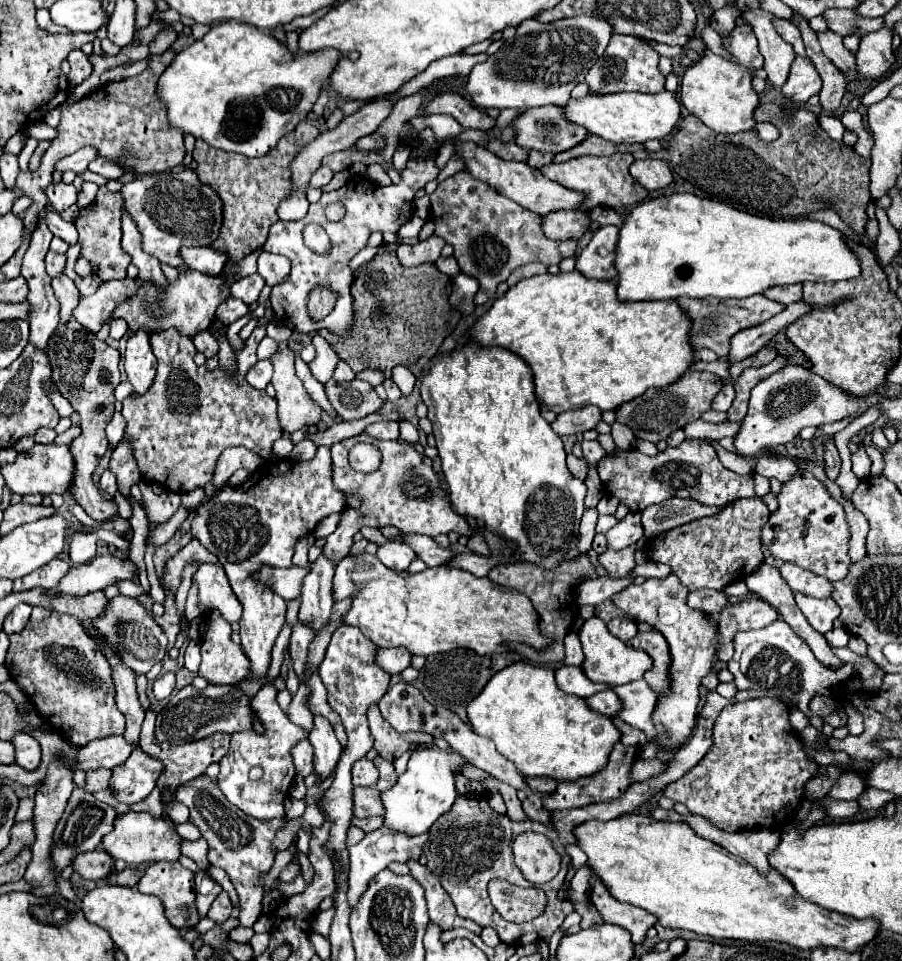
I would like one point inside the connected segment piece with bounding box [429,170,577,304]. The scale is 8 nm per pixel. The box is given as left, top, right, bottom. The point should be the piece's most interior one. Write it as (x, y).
(492, 236)

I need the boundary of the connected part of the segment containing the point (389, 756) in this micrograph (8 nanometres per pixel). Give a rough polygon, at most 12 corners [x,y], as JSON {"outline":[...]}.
{"outline":[[377,706],[367,712],[375,750],[389,762],[405,754],[413,738],[399,734]]}

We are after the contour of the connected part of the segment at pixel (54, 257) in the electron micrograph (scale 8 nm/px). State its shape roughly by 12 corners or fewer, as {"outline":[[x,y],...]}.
{"outline":[[49,250],[45,256],[47,274],[51,278],[65,268],[65,254]]}

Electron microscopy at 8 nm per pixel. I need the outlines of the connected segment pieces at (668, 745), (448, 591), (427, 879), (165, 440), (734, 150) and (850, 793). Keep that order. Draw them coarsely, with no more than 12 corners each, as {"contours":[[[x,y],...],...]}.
{"contours":[[[675,574],[611,596],[671,650],[673,694],[655,712],[657,744],[695,726],[701,678],[719,662],[717,622],[687,604]],[[337,564],[343,622],[419,656],[549,644],[527,596],[439,566]],[[407,862],[423,886],[429,916],[441,930],[481,926],[457,916],[437,876],[419,862]],[[175,328],[125,398],[145,480],[179,494],[213,480],[229,446],[263,460],[283,434],[277,402],[197,366]],[[761,104],[779,140],[687,114],[661,158],[707,198],[783,220],[823,198],[863,236],[871,160],[819,116]],[[841,774],[829,796],[857,800],[863,780],[857,774]]]}

